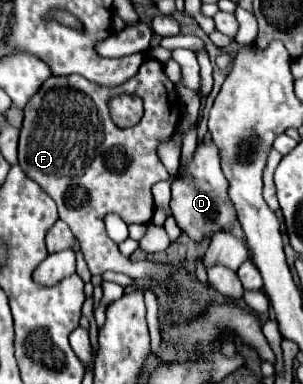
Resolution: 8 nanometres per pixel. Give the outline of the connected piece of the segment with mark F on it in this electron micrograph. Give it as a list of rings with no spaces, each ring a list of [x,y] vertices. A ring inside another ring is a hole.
[[[146,58],[140,66],[138,74],[128,80],[126,84],[118,88],[102,88],[94,82],[88,82],[84,76],[72,74],[72,76],[50,76],[40,90],[30,98],[30,102],[24,106],[24,126],[20,128],[20,144],[18,144],[18,160],[20,168],[28,178],[38,182],[46,194],[56,202],[60,220],[64,220],[72,234],[80,242],[80,250],[84,254],[84,260],[88,264],[88,270],[92,276],[102,276],[106,270],[128,274],[134,280],[150,280],[158,286],[164,286],[168,294],[178,296],[178,282],[176,282],[176,268],[170,264],[154,264],[154,262],[132,262],[130,258],[122,256],[118,246],[108,238],[104,230],[104,216],[108,212],[118,214],[126,222],[136,224],[148,224],[154,216],[154,200],[152,200],[152,186],[160,180],[170,180],[170,174],[166,172],[164,164],[156,156],[156,146],[162,140],[168,140],[180,124],[182,116],[182,100],[176,92],[176,86],[168,80],[164,66],[154,60]],[[130,94],[142,98],[144,104],[144,116],[142,120],[132,128],[118,128],[110,120],[110,110],[104,108],[112,96]]]

